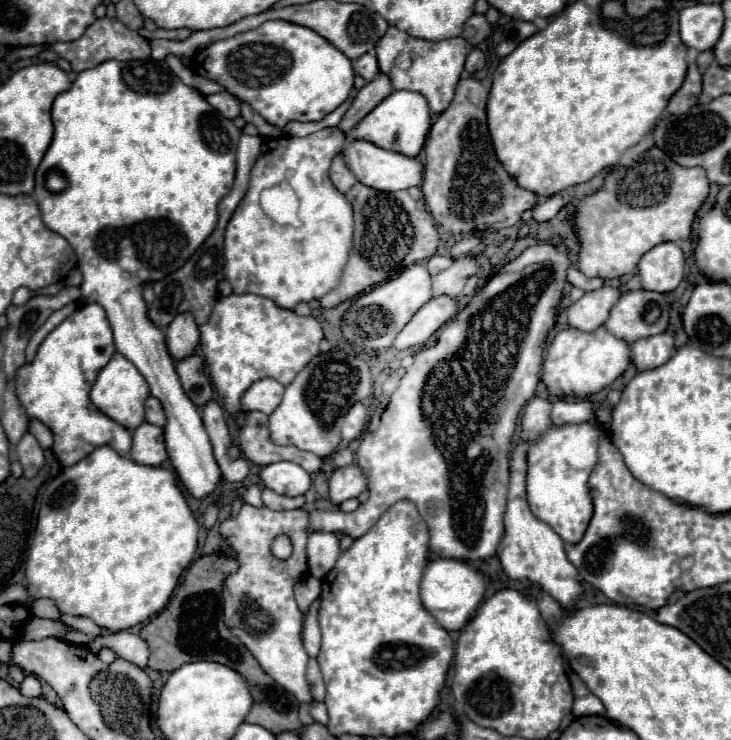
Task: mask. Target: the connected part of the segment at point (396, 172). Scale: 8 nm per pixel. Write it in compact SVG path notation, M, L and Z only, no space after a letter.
M353 140L347 144L343 150L345 160L357 180L365 186L371 186L381 192L397 192L397 190L407 190L411 186L419 186L423 182L423 164L419 158L409 158L405 154L397 154L385 148L379 148L367 140Z

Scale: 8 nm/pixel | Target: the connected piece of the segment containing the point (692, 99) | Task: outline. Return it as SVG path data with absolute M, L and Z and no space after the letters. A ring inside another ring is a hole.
M689 64L687 78L685 78L683 86L669 100L667 112L675 114L675 116L681 116L681 114L689 112L697 104L699 96L701 96L701 72L699 72L697 64Z

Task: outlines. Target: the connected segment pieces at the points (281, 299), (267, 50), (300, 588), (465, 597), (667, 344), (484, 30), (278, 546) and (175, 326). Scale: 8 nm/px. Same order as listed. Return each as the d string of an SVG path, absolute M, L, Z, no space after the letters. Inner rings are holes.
M323 128L319 132L313 132L303 138L287 138L287 156L283 148L271 150L267 148L255 162L251 170L251 182L245 198L235 208L227 230L225 230L225 278L229 280L235 294L257 294L263 298L269 298L277 302L277 306L295 310L299 302L311 302L325 296L329 290L337 288L337 282L341 278L341 270L345 268L345 262L349 258L349 246L353 242L353 206L349 206L349 200L345 194L341 194L333 182L329 180L329 166L335 154L339 154L345 144L347 136L341 134L337 128ZM287 170L293 170L293 190L299 198L299 210L301 210L301 228L291 226L279 226L275 224L259 204L259 194L263 188L271 188L279 184L279 180L285 178Z
M269 20L255 30L241 32L233 38L213 42L193 58L193 64L197 66L199 74L221 84L227 92L247 102L261 118L265 118L269 124L275 124L279 128L283 128L291 120L297 120L297 122L323 120L323 116L331 114L335 108L339 108L347 100L353 88L353 78L355 78L351 60L345 58L341 50L325 42L325 38L321 38L315 30L309 30L305 26L291 24L285 20Z
M309 576L305 582L297 584L297 588L295 588L295 598L297 598L299 610L301 610L303 614L307 614L311 602L313 602L315 598L319 598L319 594L321 594L321 582L319 582L317 578L313 578L313 576Z
M437 558L431 560L429 566L425 568L421 580L421 600L445 630L461 630L465 622L477 612L489 586L491 586L491 578L481 574L475 566L467 562Z
M663 332L653 338L631 342L629 348L631 348L631 362L637 366L637 370L653 370L671 358L673 336Z
M473 14L469 18L469 22L465 22L465 28L463 28L463 38L469 42L469 44L479 44L481 40L485 40L487 36L491 34L491 26L489 22L485 20L483 14Z
M287 536L275 538L271 550L273 550L273 554L275 554L277 558L289 558L289 556L291 556L291 542L289 542L289 538L287 538Z
M177 314L167 328L167 348L173 358L181 360L195 352L199 344L199 326L191 314Z

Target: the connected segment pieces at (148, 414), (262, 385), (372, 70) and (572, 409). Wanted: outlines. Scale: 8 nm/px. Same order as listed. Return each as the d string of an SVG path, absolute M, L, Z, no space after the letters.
M153 396L147 398L147 402L145 402L145 420L151 424L157 424L157 426L165 426L165 422L167 422L167 416L165 416L161 402Z
M261 378L257 382L253 382L253 386L245 392L243 396L243 410L245 412L253 412L253 410L259 410L259 412L265 412L265 414L271 414L281 398L283 398L283 390L285 386L281 386L277 380L273 378Z
M363 54L361 58L357 58L355 62L355 72L365 80L365 82L371 82L377 72L379 72L379 66L377 66L377 58L373 54Z
M557 400L557 402L553 402L553 408L551 408L551 422L557 428L561 428L565 424L581 424L581 422L587 422L595 410L597 410L597 406L593 406L585 400L577 400L577 402Z

